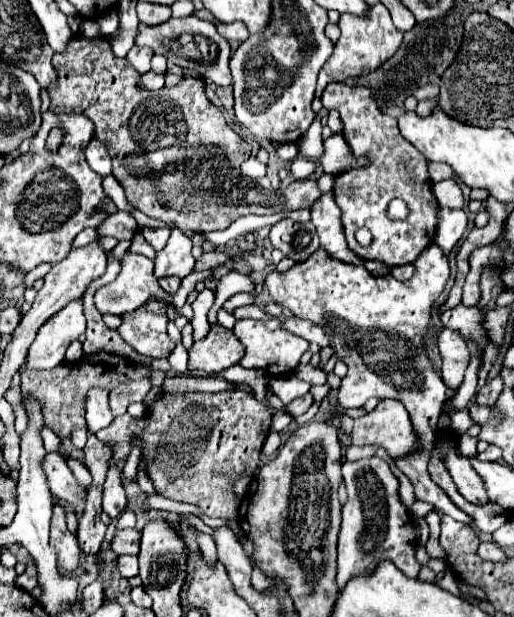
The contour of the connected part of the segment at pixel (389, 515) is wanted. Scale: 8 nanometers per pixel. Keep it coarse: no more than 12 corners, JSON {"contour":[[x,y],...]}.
{"contour":[[386,460],[342,462],[338,586],[392,560],[416,578],[416,532]]}

